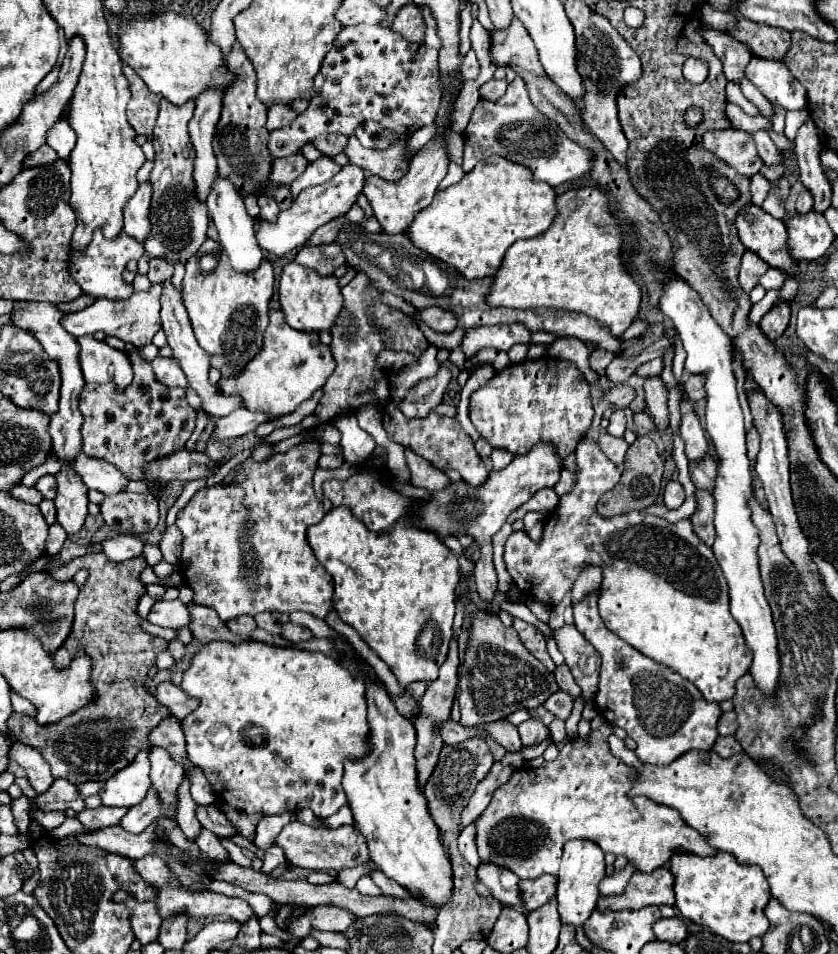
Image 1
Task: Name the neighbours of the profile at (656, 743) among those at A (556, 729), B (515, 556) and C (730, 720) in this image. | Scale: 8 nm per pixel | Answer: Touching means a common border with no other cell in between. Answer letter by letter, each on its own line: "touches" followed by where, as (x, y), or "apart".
A: apart
B: touches (648, 656)
C: touches (717, 724)

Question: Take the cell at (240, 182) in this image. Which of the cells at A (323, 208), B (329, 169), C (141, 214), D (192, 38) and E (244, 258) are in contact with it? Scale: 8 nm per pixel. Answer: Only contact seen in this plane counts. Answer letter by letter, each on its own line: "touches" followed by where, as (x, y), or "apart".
A: touches (289, 206)
B: touches (291, 191)
C: apart
D: touches (233, 73)
E: touches (232, 184)

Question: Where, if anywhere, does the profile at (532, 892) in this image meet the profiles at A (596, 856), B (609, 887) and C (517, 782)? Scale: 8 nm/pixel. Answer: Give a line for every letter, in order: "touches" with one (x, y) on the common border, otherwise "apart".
A: touches (556, 886)
B: apart
C: touches (538, 876)

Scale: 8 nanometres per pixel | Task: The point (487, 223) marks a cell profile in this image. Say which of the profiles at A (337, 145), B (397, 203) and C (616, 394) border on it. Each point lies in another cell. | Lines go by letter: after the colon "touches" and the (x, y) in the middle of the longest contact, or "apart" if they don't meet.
A: apart
B: touches (422, 209)
C: apart

